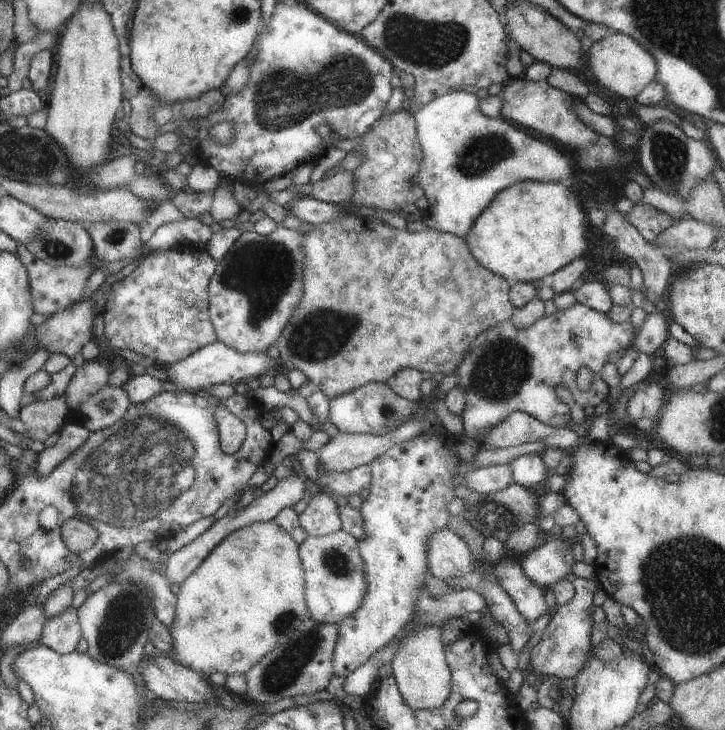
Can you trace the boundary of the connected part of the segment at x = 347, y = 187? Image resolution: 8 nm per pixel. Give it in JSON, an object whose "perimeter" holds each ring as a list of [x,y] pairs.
{"perimeter":[[[346,170],[314,182],[310,196],[322,202],[339,204],[350,200],[352,192],[354,192],[354,176],[352,176],[352,170]]]}

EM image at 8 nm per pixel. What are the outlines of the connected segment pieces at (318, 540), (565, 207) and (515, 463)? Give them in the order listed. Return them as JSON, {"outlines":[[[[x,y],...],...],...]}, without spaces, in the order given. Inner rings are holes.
{"outlines":[[[[344,530],[328,536],[307,536],[298,546],[305,580],[307,612],[316,622],[338,624],[355,612],[366,596],[366,570],[358,541]]],[[[520,181],[500,190],[474,222],[465,240],[476,262],[511,283],[532,283],[554,274],[588,250],[586,210],[570,187],[558,182]]],[[[522,454],[510,461],[514,483],[526,489],[538,486],[546,480],[549,471],[539,454]]]]}

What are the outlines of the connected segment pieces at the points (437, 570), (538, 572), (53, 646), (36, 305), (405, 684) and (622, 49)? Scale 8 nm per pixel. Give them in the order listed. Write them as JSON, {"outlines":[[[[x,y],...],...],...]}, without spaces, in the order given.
{"outlines":[[[[448,527],[436,530],[426,540],[426,562],[432,576],[442,580],[474,572],[476,562],[466,542]]],[[[544,538],[540,545],[520,558],[520,568],[528,580],[543,589],[554,585],[572,573],[575,560],[572,554],[573,541]]],[[[68,606],[62,614],[50,620],[46,618],[38,644],[63,655],[76,650],[78,642],[83,637],[77,612],[78,608]]],[[[19,245],[18,249],[18,258],[24,262],[31,288],[32,310],[36,314],[50,316],[62,312],[68,306],[81,300],[88,278],[96,271],[90,260],[84,262],[82,266],[54,267],[46,264],[40,258],[36,258],[30,250],[26,250],[24,245]]],[[[441,627],[422,628],[412,632],[398,648],[391,669],[394,680],[397,682],[404,704],[410,710],[434,709],[442,706],[450,692],[452,692],[452,679],[450,668],[445,657],[445,645],[441,638]]],[[[609,32],[602,40],[595,42],[585,54],[588,58],[586,65],[592,76],[606,90],[612,90],[622,98],[635,98],[652,80],[655,80],[657,65],[654,58],[627,35]]]]}

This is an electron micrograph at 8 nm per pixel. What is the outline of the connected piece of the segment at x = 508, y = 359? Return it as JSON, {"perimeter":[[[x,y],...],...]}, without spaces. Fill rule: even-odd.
{"perimeter":[[[580,303],[550,316],[544,315],[526,328],[518,328],[507,320],[485,330],[470,344],[460,366],[453,372],[457,386],[466,394],[461,414],[464,434],[477,439],[502,424],[516,410],[552,428],[571,425],[570,409],[574,404],[584,410],[606,400],[610,387],[602,379],[600,370],[611,354],[624,352],[634,342],[635,333],[636,328],[630,321],[616,324],[608,314]],[[582,366],[594,372],[588,390],[580,390],[576,384]]]}

